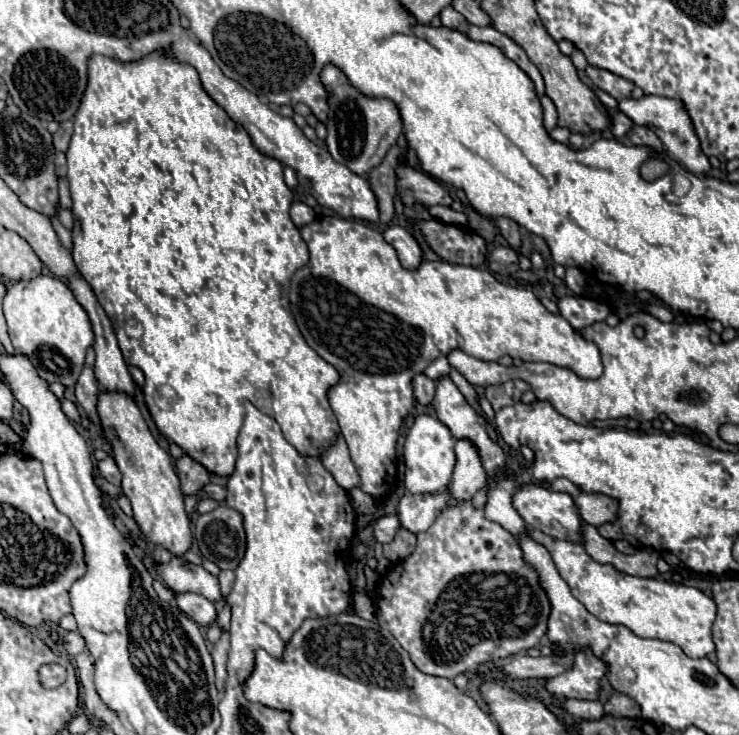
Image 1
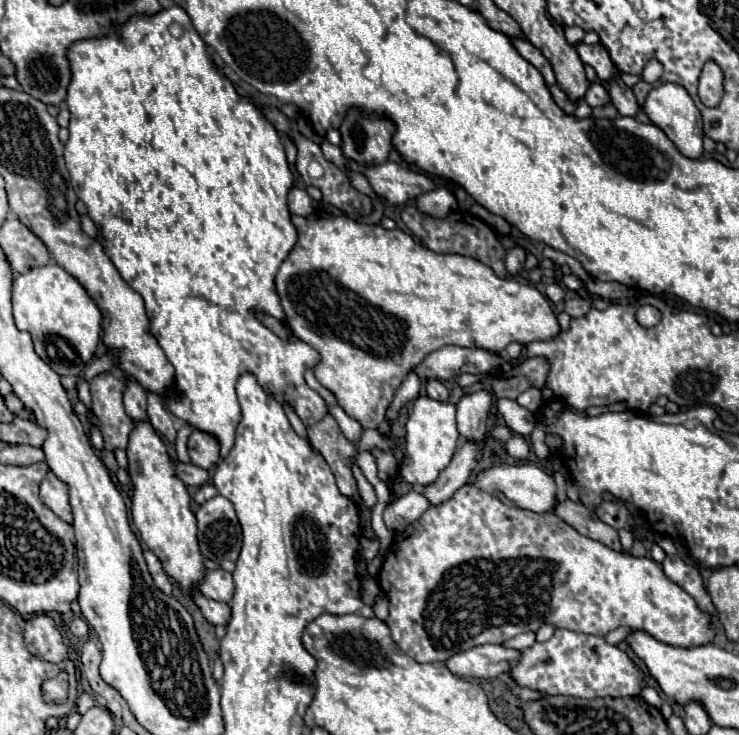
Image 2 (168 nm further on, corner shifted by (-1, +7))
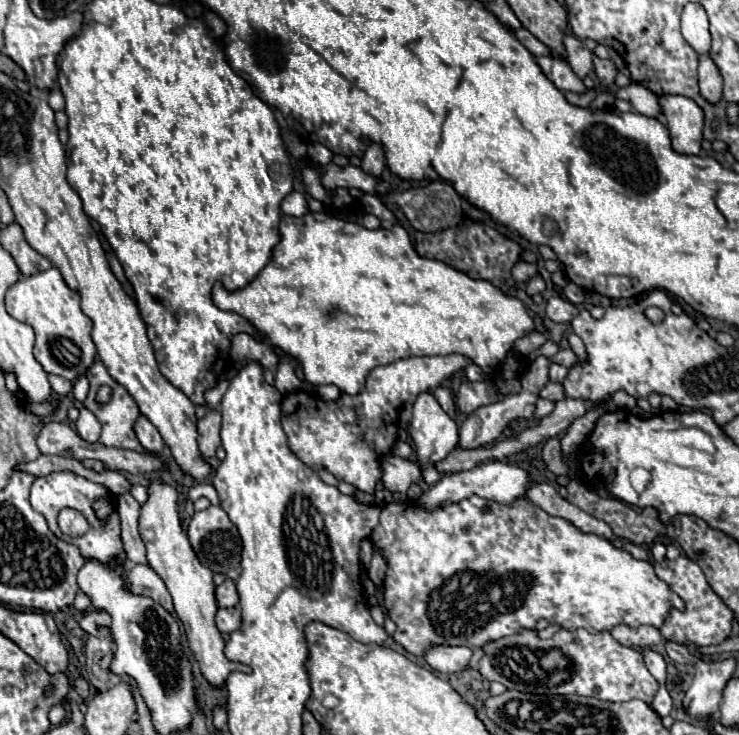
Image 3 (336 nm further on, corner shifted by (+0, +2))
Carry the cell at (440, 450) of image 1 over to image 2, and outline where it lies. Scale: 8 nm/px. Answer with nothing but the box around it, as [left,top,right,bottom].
[399,396,459,486]

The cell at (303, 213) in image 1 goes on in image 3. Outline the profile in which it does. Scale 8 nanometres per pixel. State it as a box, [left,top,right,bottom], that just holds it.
[282,191,308,217]

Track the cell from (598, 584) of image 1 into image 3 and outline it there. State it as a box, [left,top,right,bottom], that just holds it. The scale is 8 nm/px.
[370,495,684,657]

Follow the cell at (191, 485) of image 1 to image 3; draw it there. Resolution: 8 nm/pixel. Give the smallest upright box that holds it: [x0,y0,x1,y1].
[198,411,222,461]

